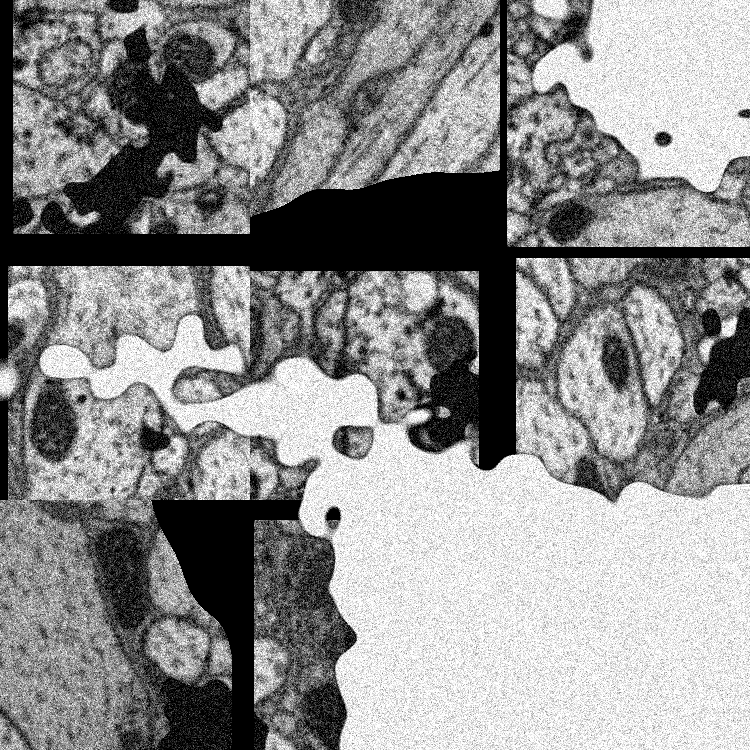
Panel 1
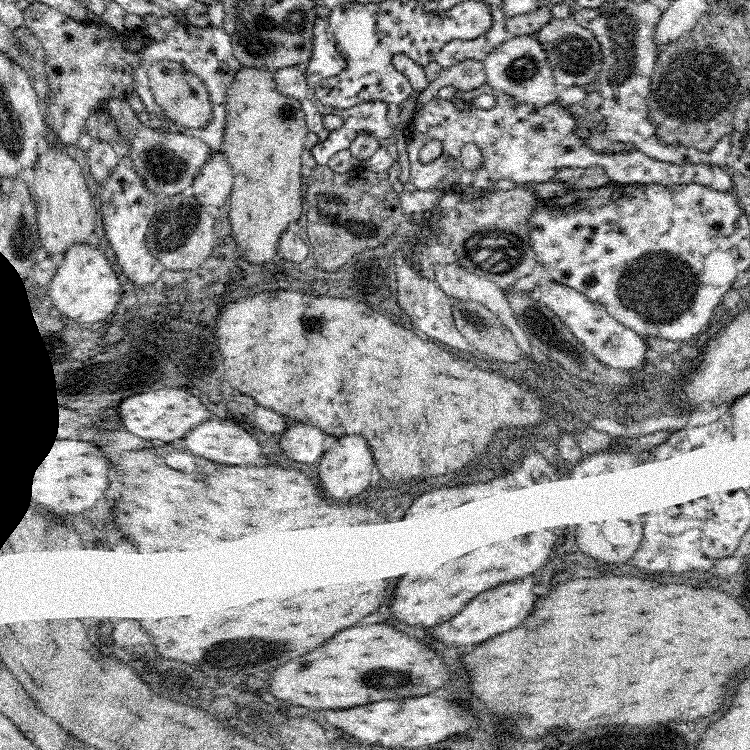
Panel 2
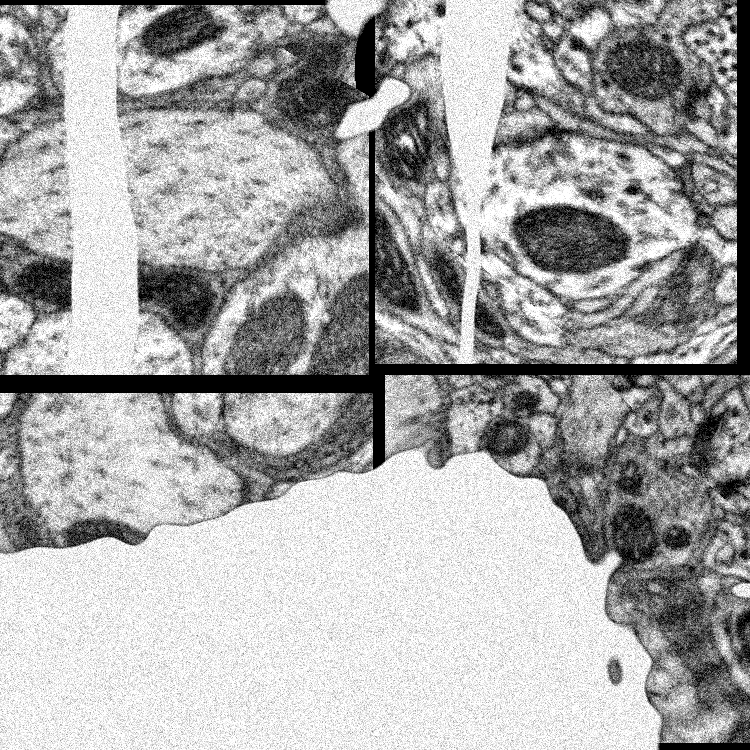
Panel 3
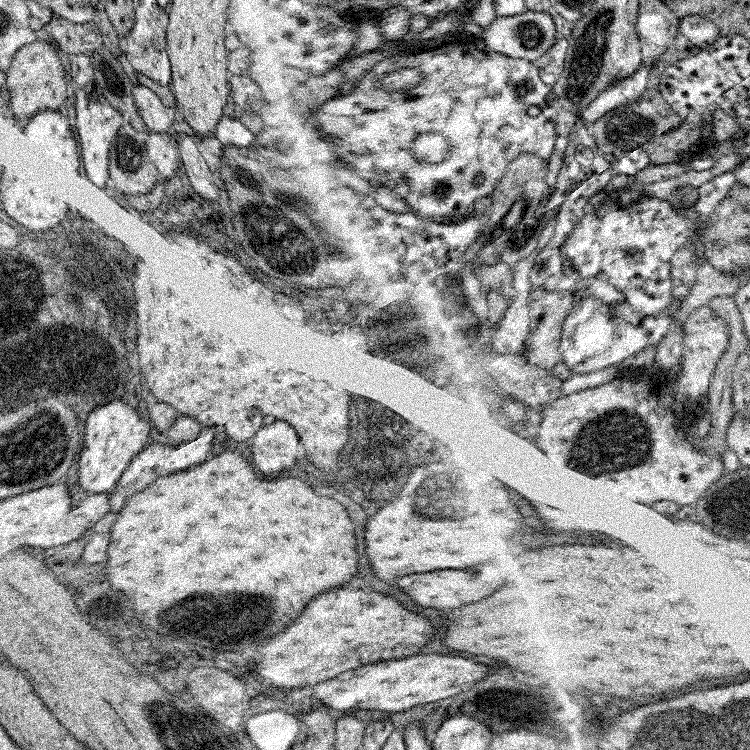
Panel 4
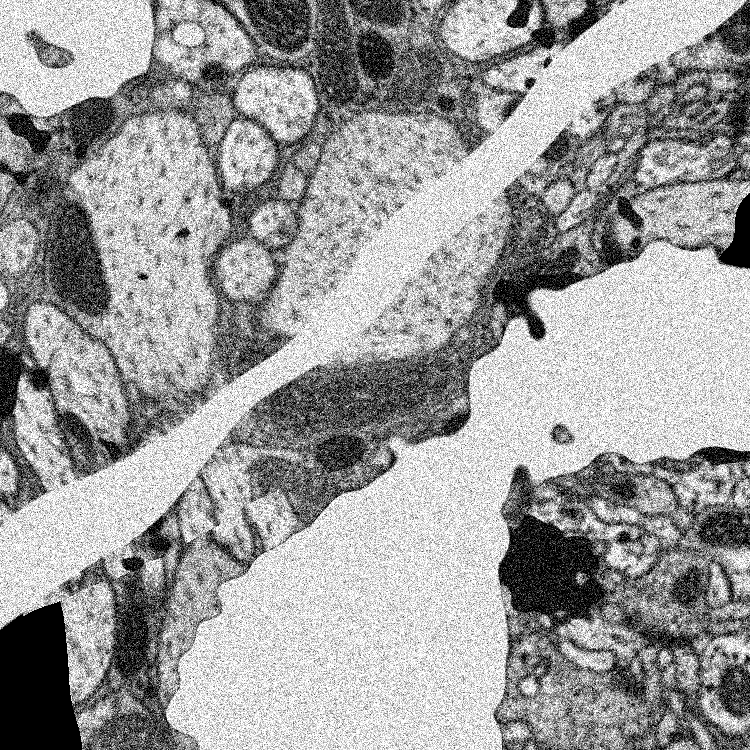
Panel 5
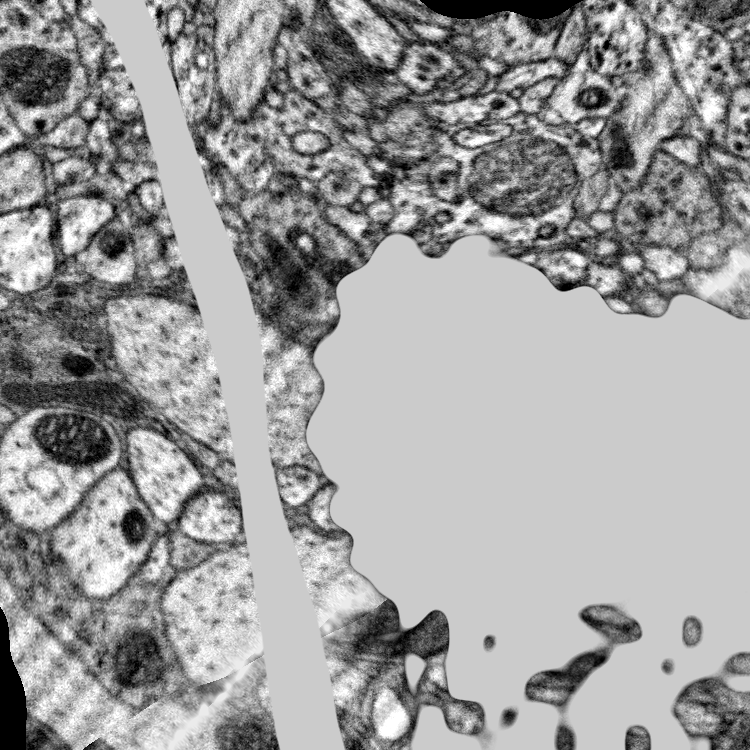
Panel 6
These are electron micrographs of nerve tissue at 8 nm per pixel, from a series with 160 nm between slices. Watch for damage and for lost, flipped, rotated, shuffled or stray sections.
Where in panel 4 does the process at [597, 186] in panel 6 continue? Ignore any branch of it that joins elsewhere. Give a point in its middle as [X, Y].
[516, 198]

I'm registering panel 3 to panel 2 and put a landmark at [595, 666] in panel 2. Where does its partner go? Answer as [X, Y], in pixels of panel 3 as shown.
[50, 213]

